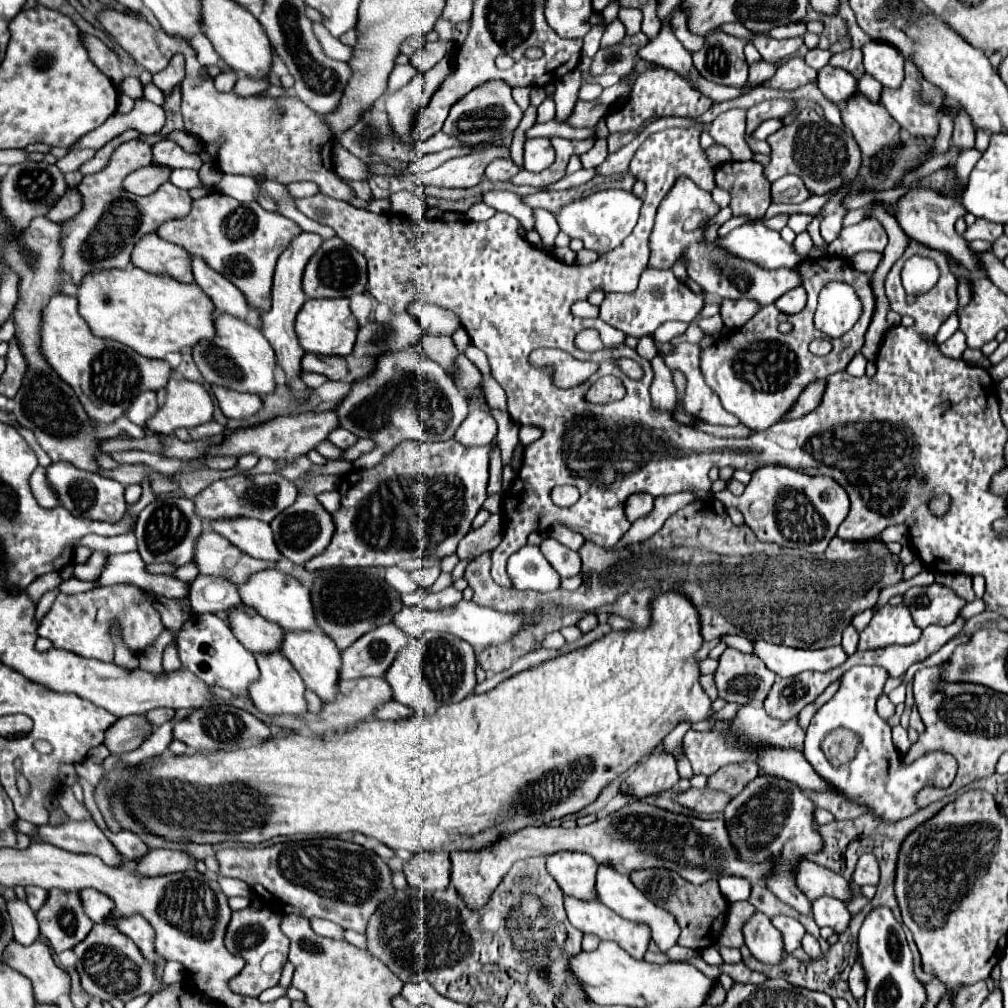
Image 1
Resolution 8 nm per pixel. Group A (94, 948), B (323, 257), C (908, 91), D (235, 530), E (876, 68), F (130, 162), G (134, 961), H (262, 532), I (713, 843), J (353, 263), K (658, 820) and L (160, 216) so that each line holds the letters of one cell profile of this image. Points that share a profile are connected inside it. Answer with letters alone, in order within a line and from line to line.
A G
B J
C
D H
E
F L
I K

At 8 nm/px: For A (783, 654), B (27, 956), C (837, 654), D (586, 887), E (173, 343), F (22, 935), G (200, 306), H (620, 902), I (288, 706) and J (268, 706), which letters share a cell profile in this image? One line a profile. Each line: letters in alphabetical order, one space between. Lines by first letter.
A C
B
D
E G
F
H
I J

